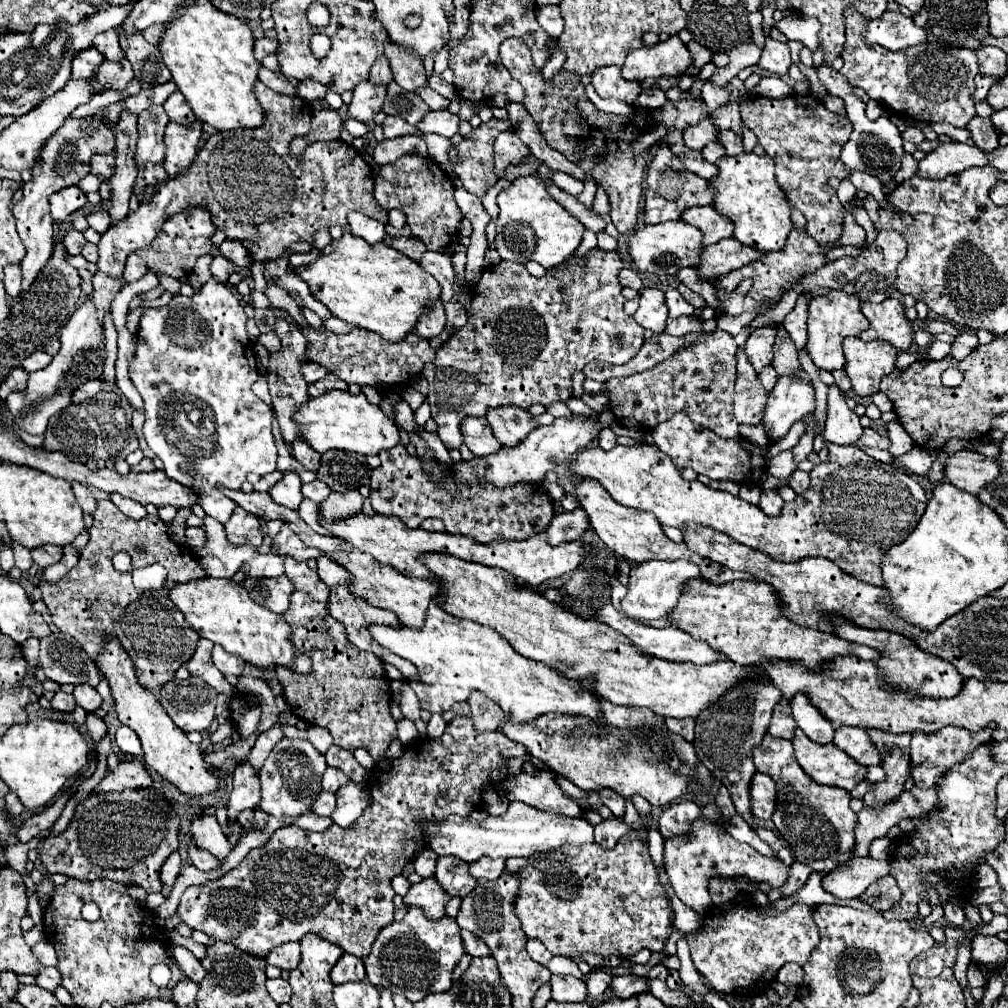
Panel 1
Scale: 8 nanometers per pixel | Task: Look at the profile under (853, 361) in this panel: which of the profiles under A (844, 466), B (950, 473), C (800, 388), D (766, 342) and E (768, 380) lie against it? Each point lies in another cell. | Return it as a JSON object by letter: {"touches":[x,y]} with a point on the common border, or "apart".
{"A":"apart","B":"apart","C":"apart","D":"apart","E":"apart"}

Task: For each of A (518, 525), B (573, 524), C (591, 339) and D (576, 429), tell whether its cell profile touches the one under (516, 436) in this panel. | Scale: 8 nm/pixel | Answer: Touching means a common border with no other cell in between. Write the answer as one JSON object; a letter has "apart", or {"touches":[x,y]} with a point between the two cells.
{"A":"apart","B":"apart","C":{"touches":[505,405]},"D":{"touches":[522,440]}}

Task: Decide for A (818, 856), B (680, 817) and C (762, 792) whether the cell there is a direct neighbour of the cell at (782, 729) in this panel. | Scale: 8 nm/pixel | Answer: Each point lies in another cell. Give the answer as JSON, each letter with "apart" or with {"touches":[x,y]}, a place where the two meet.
{"A":{"touches":[779,737]},"B":"apart","C":"apart"}

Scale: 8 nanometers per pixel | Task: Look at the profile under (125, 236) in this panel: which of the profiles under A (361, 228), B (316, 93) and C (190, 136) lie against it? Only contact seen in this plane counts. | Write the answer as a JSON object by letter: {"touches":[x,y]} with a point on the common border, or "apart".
{"A":{"touches":[364,215]},"B":{"touches":[302,98]},"C":{"touches":[188,166]}}

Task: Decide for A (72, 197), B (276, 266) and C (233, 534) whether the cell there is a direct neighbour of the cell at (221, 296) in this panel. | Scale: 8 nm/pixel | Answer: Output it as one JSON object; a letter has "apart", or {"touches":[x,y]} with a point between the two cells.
{"A":"apart","B":"apart","C":{"touches":[230,514]}}

